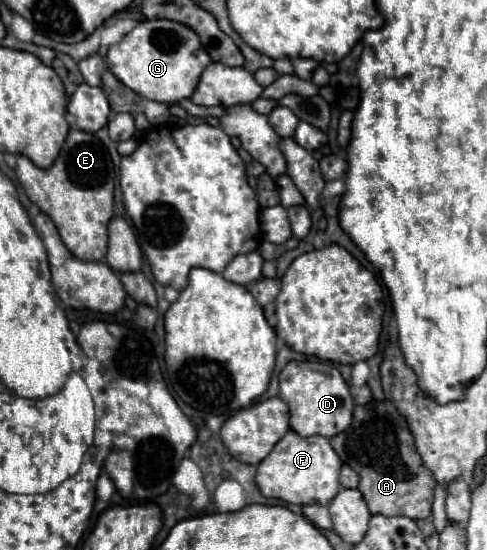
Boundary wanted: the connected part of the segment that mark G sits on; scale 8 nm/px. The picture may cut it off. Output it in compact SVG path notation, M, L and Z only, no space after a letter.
M147 19L127 33L121 43L109 47L107 63L111 73L141 97L173 105L193 95L201 71L213 61L191 27L169 19Z

